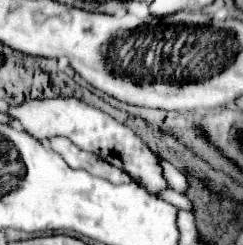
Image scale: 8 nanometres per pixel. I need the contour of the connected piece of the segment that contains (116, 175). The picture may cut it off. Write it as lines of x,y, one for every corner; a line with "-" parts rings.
62,137
50,139
50,145
52,145
52,149
54,149
58,155
62,155
62,159
64,159
72,169
86,169
88,173
98,175
98,177
104,177
104,179
108,179
108,181
114,183
114,185
122,185
122,183
132,181
130,175
124,173
122,169
116,169
114,165
98,159
96,155
86,153
86,151
74,147
72,143
68,143
68,141
62,139

